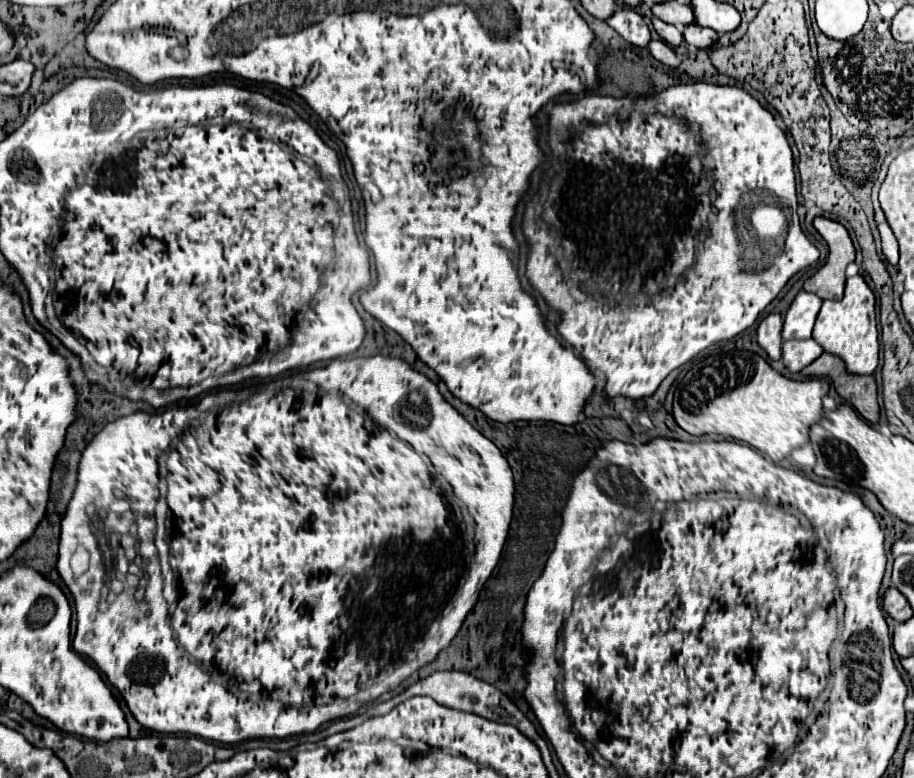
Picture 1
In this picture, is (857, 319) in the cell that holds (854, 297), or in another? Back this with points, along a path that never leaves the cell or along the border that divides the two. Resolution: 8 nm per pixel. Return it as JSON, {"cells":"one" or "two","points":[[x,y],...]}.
{"cells":"one","points":[[856,308]]}

